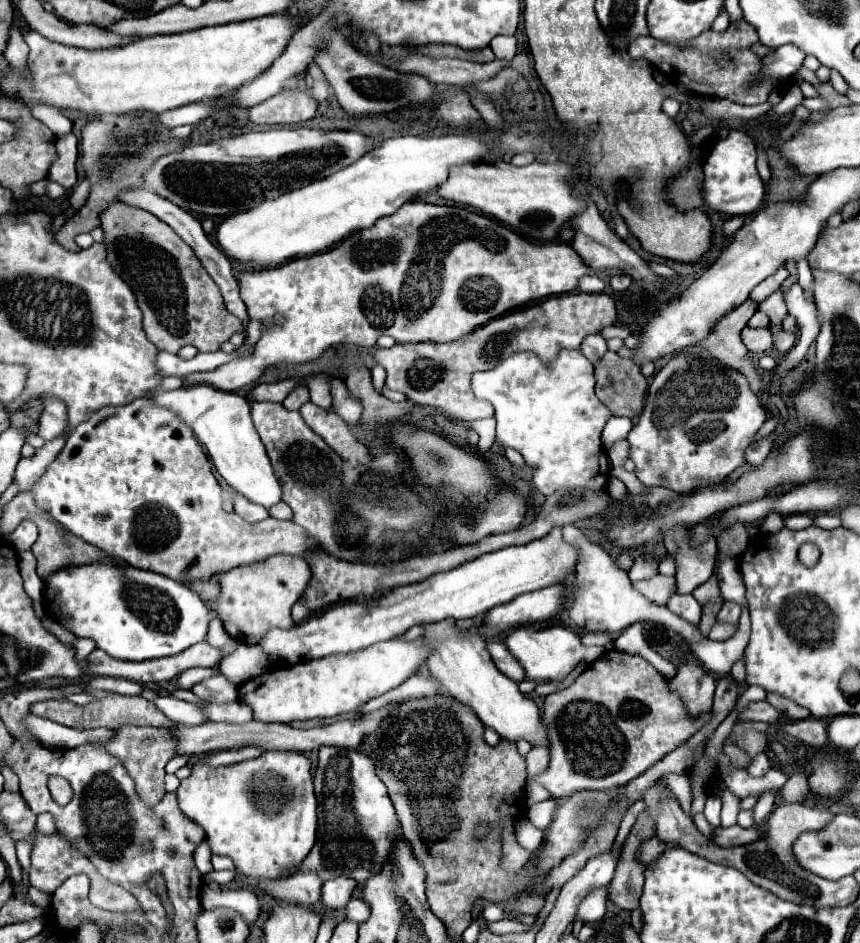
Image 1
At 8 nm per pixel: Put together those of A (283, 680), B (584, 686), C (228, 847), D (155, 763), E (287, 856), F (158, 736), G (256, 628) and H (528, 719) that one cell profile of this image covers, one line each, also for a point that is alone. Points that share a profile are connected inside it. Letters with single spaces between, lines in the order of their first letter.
A
B
C E
D F
G
H

